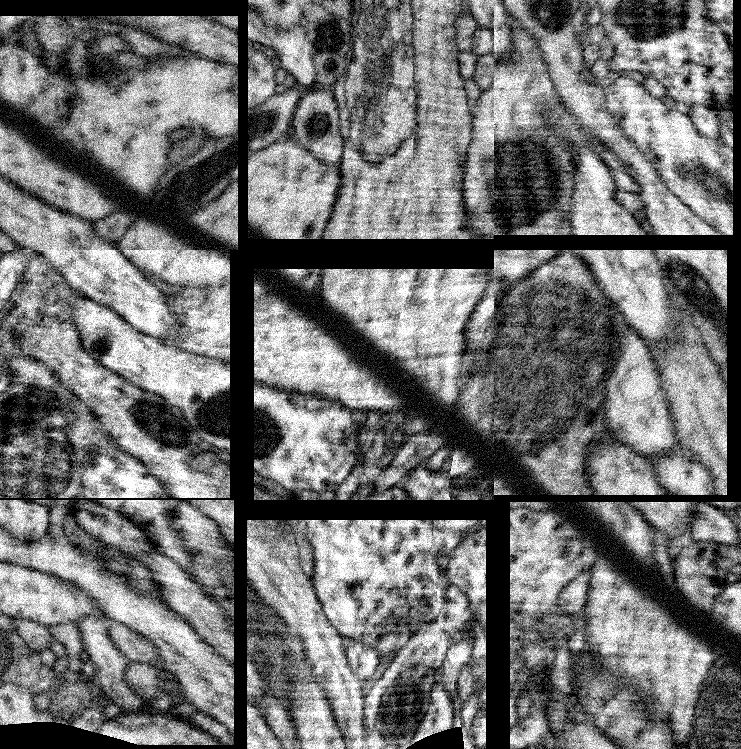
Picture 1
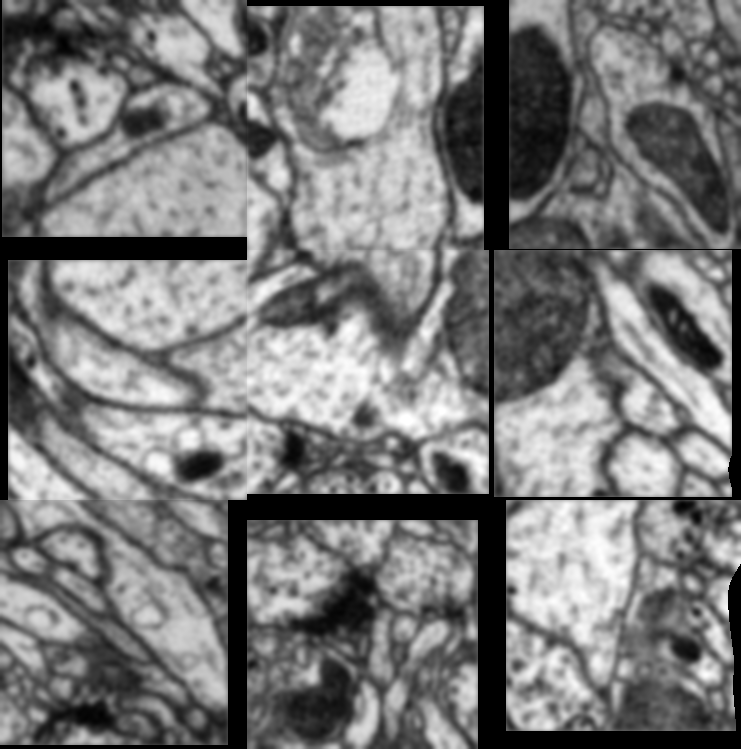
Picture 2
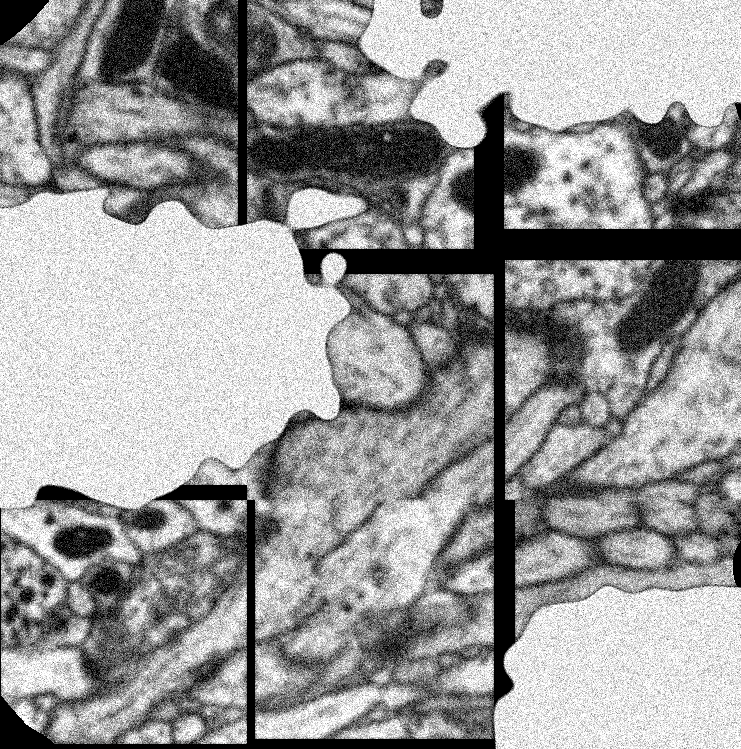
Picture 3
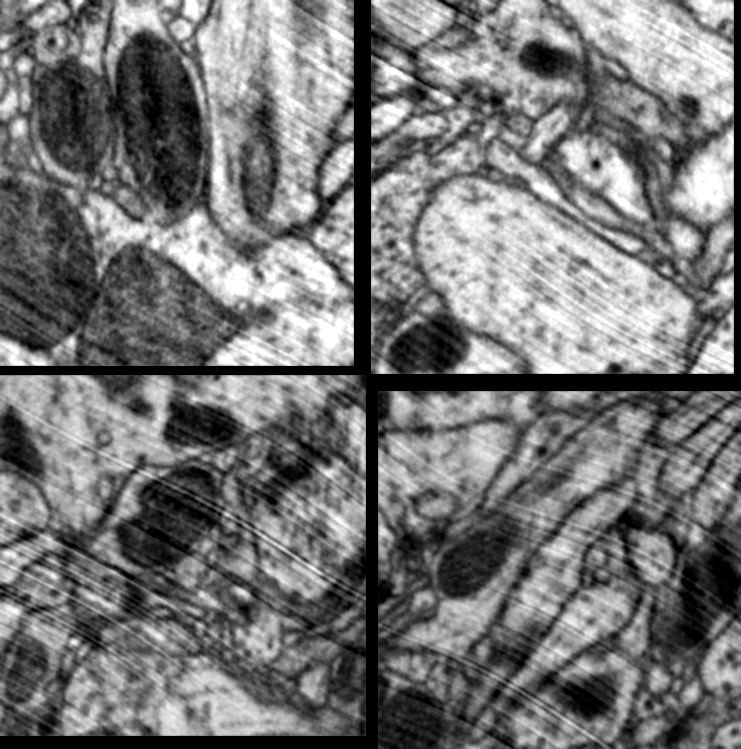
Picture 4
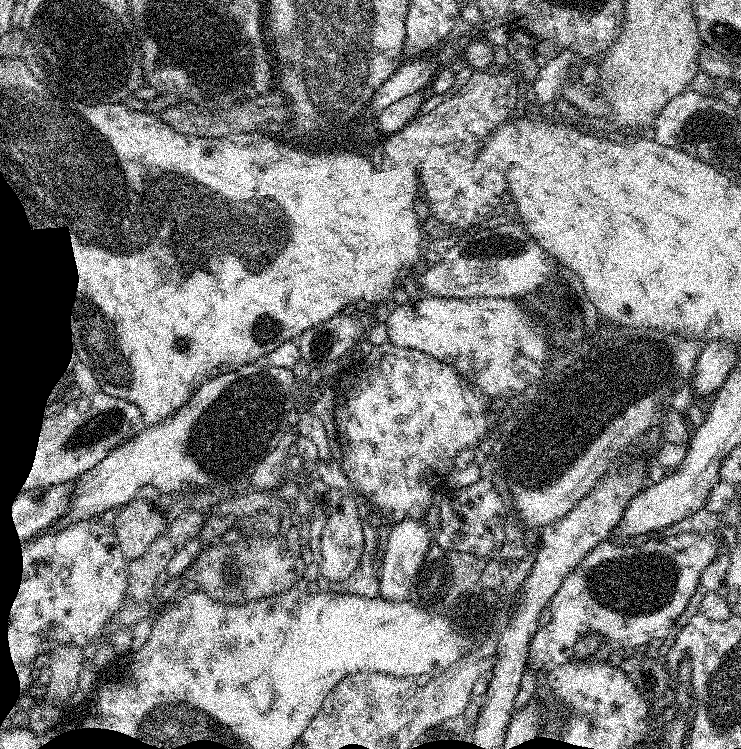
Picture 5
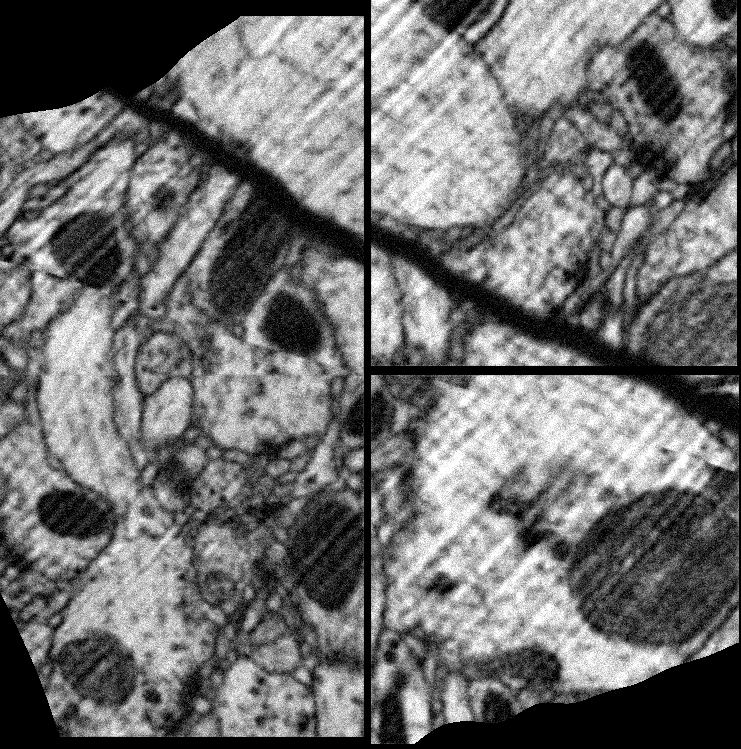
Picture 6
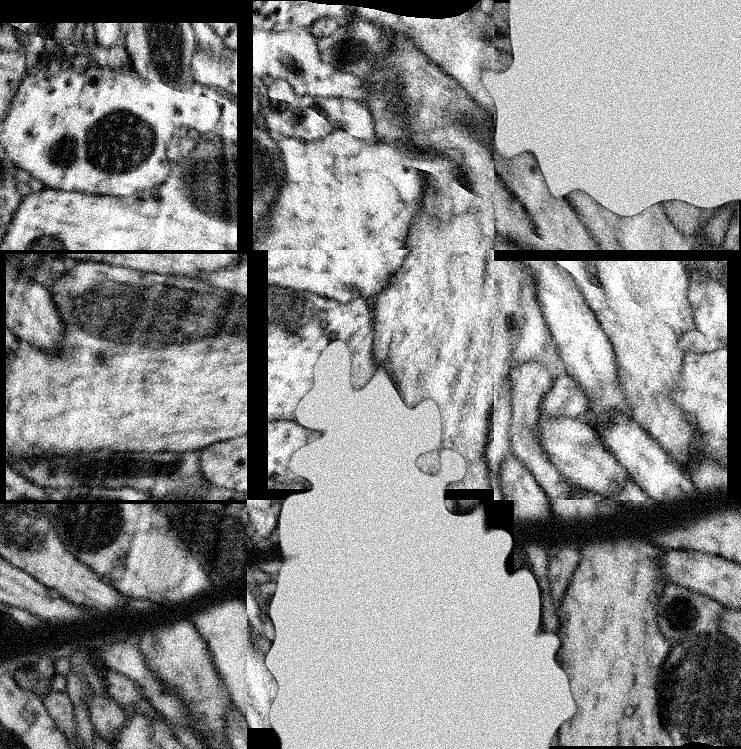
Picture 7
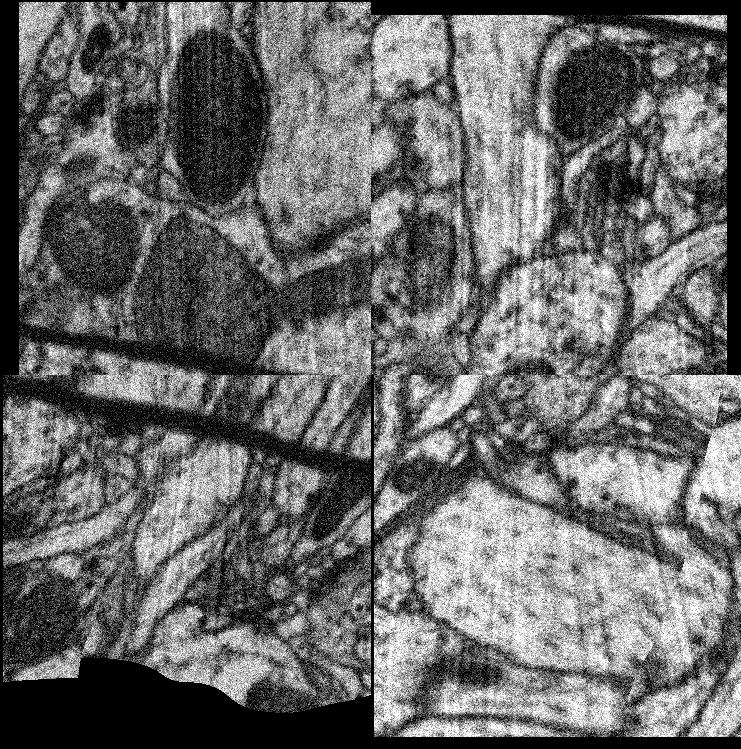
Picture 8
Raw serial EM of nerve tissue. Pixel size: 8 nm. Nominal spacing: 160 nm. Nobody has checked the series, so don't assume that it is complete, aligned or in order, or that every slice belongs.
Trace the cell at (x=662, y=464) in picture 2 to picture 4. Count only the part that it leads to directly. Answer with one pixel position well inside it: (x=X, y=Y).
(x=8, y=509)

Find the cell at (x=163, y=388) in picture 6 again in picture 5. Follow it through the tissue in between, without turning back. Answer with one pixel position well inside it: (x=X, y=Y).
(x=408, y=544)

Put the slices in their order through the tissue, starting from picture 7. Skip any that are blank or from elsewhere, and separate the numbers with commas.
7, 3, 1, 2, 8, 4, 5, 6

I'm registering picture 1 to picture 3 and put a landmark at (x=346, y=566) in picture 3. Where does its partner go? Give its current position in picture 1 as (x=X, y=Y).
(x=492, y=224)

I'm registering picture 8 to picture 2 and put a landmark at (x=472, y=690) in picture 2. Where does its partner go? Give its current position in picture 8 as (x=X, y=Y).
(x=587, y=292)

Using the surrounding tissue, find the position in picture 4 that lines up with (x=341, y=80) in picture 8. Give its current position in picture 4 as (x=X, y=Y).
(x=280, y=120)

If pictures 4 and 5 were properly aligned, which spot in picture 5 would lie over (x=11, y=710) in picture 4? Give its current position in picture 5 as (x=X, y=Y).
(x=89, y=667)

